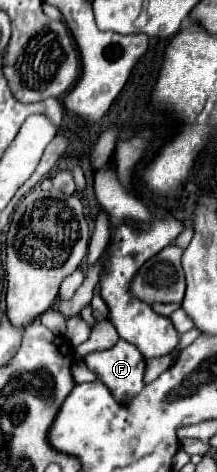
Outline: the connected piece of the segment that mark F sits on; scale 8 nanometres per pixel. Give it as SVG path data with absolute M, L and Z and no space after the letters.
M123 339L111 349L89 353L83 361L85 367L111 389L121 405L129 405L129 401L145 387L145 359L135 345Z

